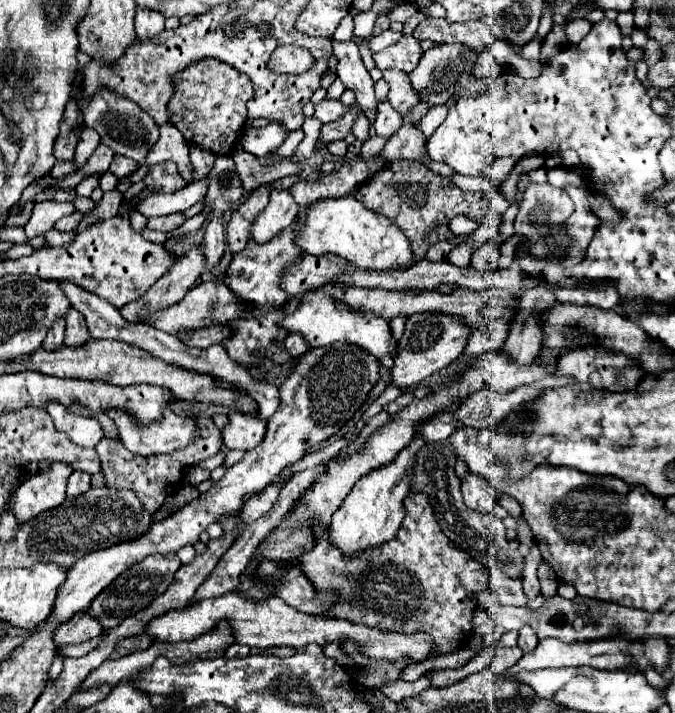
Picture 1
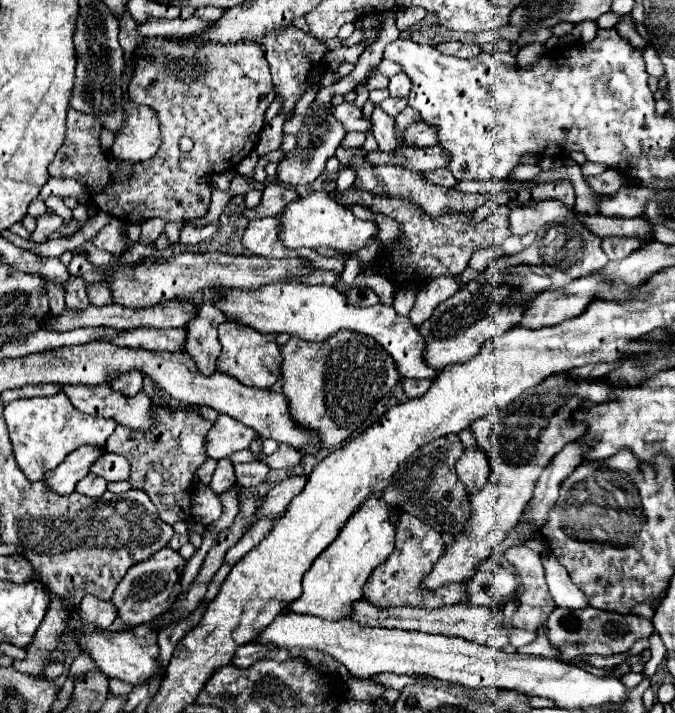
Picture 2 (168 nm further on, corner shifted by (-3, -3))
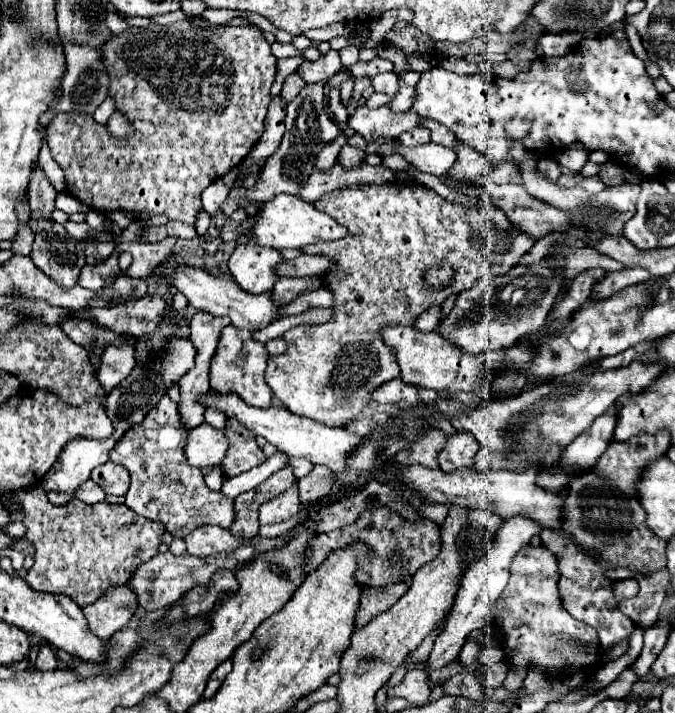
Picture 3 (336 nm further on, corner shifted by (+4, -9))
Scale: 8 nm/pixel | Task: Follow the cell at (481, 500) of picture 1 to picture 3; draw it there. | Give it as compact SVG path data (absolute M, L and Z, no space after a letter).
M456 432L454 436L448 436L448 442L438 456L440 468L444 472L460 470L460 468L474 468L476 464L474 456L478 454L478 450L480 450L478 440L472 434Z

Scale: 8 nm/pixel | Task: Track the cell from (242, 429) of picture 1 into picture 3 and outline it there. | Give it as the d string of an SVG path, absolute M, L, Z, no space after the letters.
M204 422L190 430L188 444L184 448L186 458L192 466L218 466L228 450L228 438L222 430Z

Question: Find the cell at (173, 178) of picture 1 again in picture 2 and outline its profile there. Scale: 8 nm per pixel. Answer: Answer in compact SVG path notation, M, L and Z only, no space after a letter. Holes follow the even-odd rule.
M145 38L143 42L139 42L139 48L133 52L135 56L135 74L131 78L131 84L129 84L129 94L133 98L133 102L137 104L145 104L149 106L157 118L159 118L159 126L161 126L161 146L157 150L157 154L151 158L151 160L145 160L145 162L137 162L137 164L131 164L131 162L123 162L121 158L113 156L109 150L103 150L101 148L101 130L103 130L103 124L99 120L95 120L93 116L89 114L83 114L79 110L73 110L69 108L67 110L67 132L65 132L65 142L63 146L57 150L55 154L55 160L51 162L49 166L49 174L53 178L59 178L59 176L67 176L67 178L73 178L77 182L81 182L87 190L89 190L89 196L93 200L93 204L103 210L103 212L109 212L111 216L115 218L125 218L125 222L131 222L131 224L143 224L145 220L149 218L163 218L167 222L189 222L193 218L201 218L207 214L207 208L209 208L209 200L211 200L211 188L207 188L207 184L201 184L203 178L207 176L213 176L213 174L221 174L221 172L229 172L233 170L253 148L255 144L259 142L259 132L261 128L265 126L265 110L269 108L269 104L275 100L275 88L273 88L273 82L271 82L271 72L269 72L269 64L263 56L263 48L259 42L241 42L241 44L215 44L215 42L209 42L209 40L187 40L187 44L183 44L181 38ZM181 136L189 136L193 140L193 148L189 152L181 152L179 150L179 138Z

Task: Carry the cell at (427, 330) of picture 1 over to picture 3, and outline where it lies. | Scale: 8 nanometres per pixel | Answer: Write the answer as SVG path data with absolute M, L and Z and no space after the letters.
M544 260L526 266L526 270L524 266L516 268L516 276L480 276L472 288L458 296L452 312L440 320L440 326L434 332L468 354L506 350L514 346L522 336L538 332L546 324L556 294L564 290L562 280L552 274L552 264Z

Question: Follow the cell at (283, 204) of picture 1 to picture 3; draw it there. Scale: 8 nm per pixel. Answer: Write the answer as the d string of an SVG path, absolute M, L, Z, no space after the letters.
M248 234L248 242L238 244L228 260L230 274L236 284L252 294L272 290L274 282L280 278L276 266L284 260L278 250L264 250L258 246L256 238Z

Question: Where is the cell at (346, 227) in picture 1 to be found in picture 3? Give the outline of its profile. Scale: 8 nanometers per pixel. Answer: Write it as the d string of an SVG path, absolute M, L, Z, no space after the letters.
M280 194L270 202L264 202L258 208L256 224L252 234L258 238L260 246L284 250L284 248L304 248L308 244L316 244L318 240L340 240L348 234L344 226L332 220L328 214L316 210L312 204L304 202L300 196L294 194Z

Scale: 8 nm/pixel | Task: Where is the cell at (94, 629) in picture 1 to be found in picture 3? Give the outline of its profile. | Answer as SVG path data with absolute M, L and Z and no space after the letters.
M124 586L110 588L102 598L98 598L94 604L84 606L84 616L90 624L90 630L98 638L112 638L114 632L122 630L130 618L134 616L138 604L134 592Z

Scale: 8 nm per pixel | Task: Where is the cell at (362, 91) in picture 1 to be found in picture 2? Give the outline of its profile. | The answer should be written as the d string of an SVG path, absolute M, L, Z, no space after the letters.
M375 108L371 120L373 120L373 130L371 132L377 138L377 144L379 144L381 150L391 152L391 150L399 150L399 148L407 146L405 140L403 140L403 134L395 126L395 118L391 118L383 110Z

